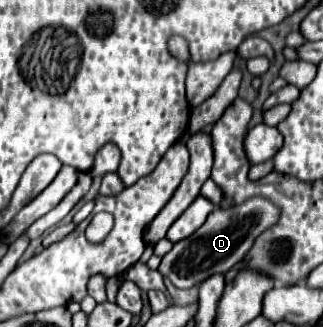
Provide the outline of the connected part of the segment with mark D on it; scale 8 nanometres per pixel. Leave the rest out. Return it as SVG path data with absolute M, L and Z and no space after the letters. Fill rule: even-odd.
M249 197L241 205L233 205L229 209L215 209L203 227L197 229L195 235L187 237L187 241L179 241L173 249L161 259L159 273L169 277L171 283L179 289L199 287L211 275L225 275L235 265L239 265L245 255L251 251L255 239L273 227L279 221L279 207L271 203L267 197Z

